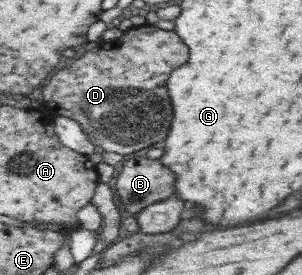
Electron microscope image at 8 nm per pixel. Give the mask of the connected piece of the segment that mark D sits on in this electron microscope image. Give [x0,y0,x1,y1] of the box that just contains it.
[42,24,190,155]

